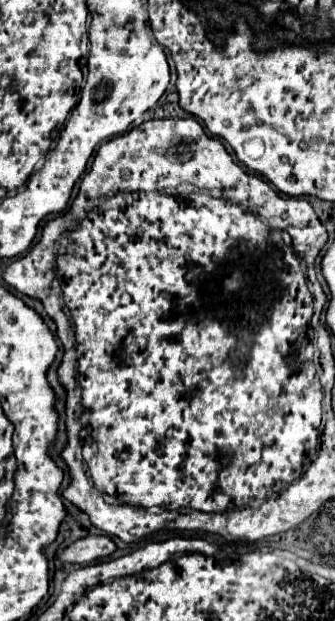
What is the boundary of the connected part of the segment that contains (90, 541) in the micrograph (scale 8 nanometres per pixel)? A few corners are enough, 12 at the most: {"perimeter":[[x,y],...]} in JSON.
{"perimeter":[[86,536],[64,548],[66,564],[90,564],[110,556],[108,536]]}

